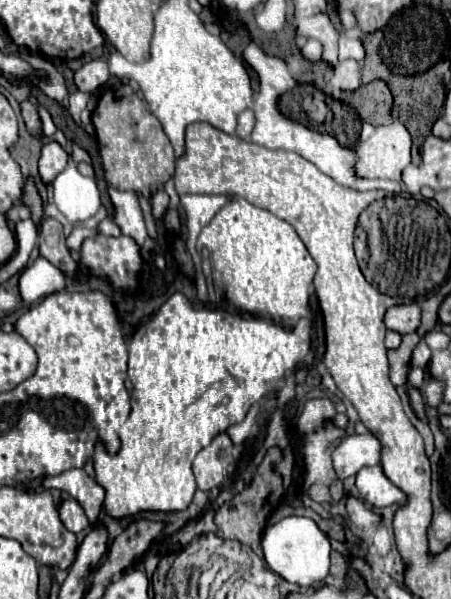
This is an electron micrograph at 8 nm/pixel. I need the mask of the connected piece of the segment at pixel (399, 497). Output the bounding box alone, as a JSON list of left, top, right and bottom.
[356,466,406,508]

